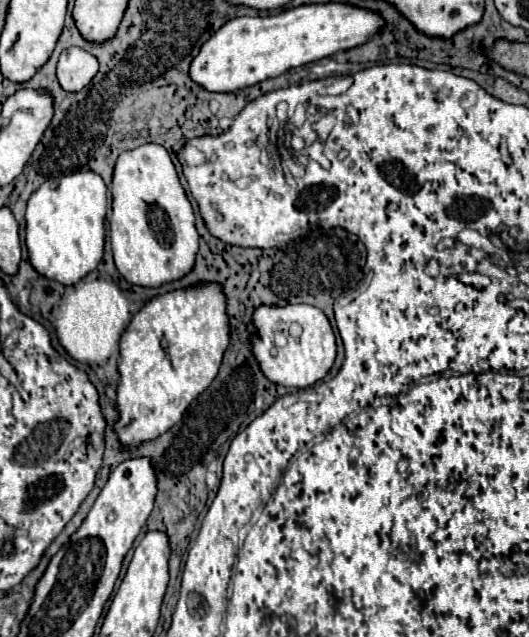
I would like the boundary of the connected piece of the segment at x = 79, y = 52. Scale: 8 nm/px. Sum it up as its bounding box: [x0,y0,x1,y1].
[56,47,98,93]

